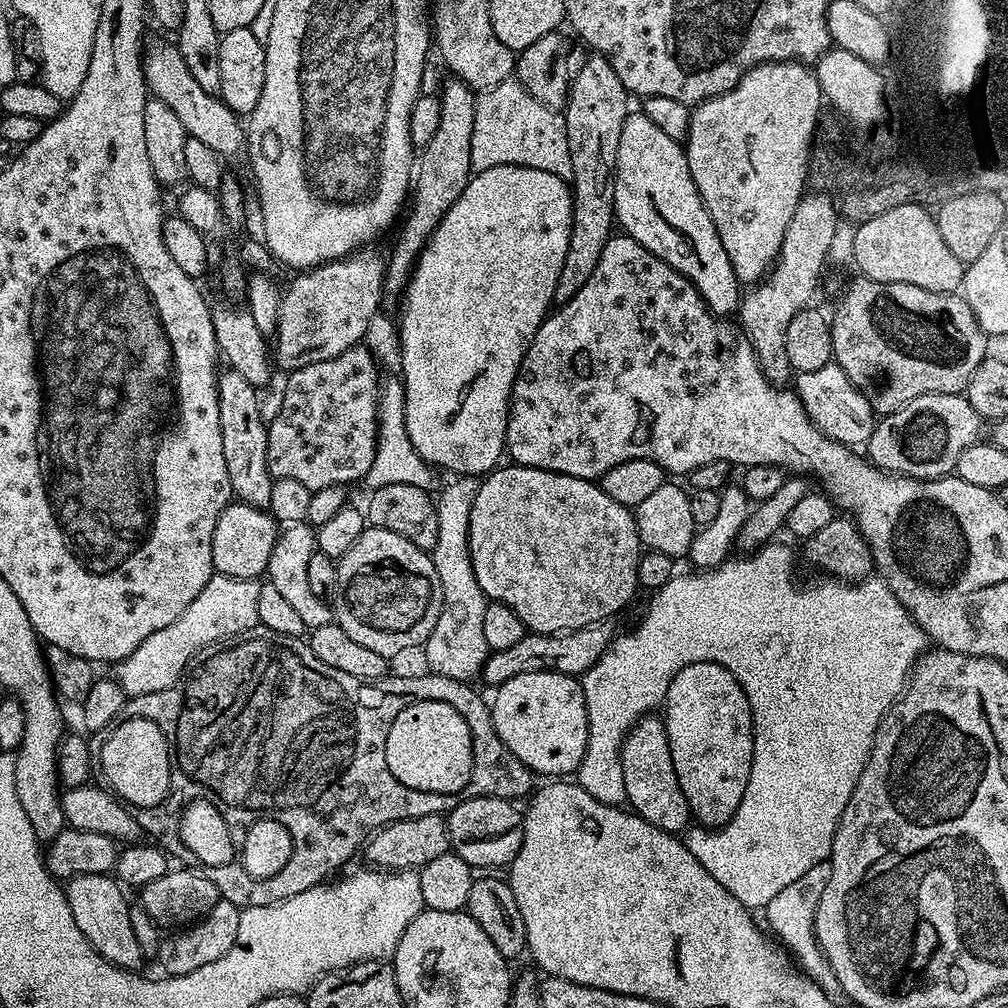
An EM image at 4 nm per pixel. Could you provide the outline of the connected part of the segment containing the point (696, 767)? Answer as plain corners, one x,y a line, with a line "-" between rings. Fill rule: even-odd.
698,662
697,664
685,664
681,672
672,679
668,687
668,693
665,694
662,701
662,709
663,708
662,719
666,726
668,741
670,742
670,758
674,758
674,774
678,774
678,786
682,786
682,794
688,803
688,811
695,819
696,816
700,819
697,821
699,821
701,825
707,826
712,830
721,828
723,824
730,822
734,810
738,810
738,802
742,802
742,794
746,794
746,782
750,782
750,766
752,765
752,755
754,754
750,702
742,690
742,686
734,678
734,674
730,674
730,670
726,670
722,666
711,664
710,662

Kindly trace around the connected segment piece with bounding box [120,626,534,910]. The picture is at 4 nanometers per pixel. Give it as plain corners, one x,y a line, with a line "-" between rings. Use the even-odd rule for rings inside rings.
254,627
247,628
245,632
239,633
231,638
225,639
223,642
208,645
207,648
196,653
192,657
191,664
188,665
183,677
177,680
174,686
170,686
166,690
158,690
154,694
142,694
141,696
131,697
122,706
120,711
122,714
130,714
134,718
140,720
150,720
156,726
162,726
162,732
168,740
168,762
174,766
174,758
172,758
172,746
176,748
176,760
180,760
182,764
190,766
190,768
198,768
198,770
206,770
206,776
200,778
190,778
194,786
182,790
182,792
164,792
166,796
170,796
168,802
158,802
162,808
166,808
166,820
170,820
170,830
174,832
174,836
180,830
208,830
210,822
216,822
216,818
220,818
224,822
224,828
228,830
230,836
230,846
232,846
232,854
230,860
220,862
216,866
206,866
200,873
206,878
210,878
221,897
236,904
237,909
243,910
245,908
253,908
254,906
266,906
267,904
277,904
286,898
294,898
301,896
306,890
323,885
324,880
328,876
328,871
336,872
356,851
363,849
368,841
372,839
376,833
383,830
388,824
394,822
402,822
410,818
422,818
423,816
438,816
447,814
456,807
458,800
455,795
450,793
426,793
425,790
414,790
409,786
404,786
402,782
394,778
390,774
390,769
386,766
386,736
390,731
391,723
394,718
403,708
410,703
409,698
416,700
445,700
451,701
454,710
458,710
462,718
466,720
466,724
472,728
473,738
473,774
470,785
471,795
474,796
497,796
503,800
510,800
513,802
519,801
519,796
527,797
533,791
534,774
531,770
520,761
518,754
514,754
506,746
506,742
502,742
502,738
498,738
498,730
494,730
494,718
492,717
492,710
487,699
483,700
478,693
472,689
471,683
463,680
450,681
445,676
437,676
435,674
428,674
425,680
408,680
404,684
404,692
408,697
404,697
400,692
391,692
388,688
380,688
379,683
365,682
354,678
350,674
345,674
343,670
334,670
334,666
326,666
326,662
321,662
318,658
314,658
314,650
310,650
310,646
299,636
287,636
286,634
278,634
269,628
-
256,824
274,824
274,830
278,830
280,826
286,828
280,836
280,840
284,838
284,850
292,852
292,854
284,854
284,856
294,856
292,862
288,862
288,866
274,876
274,882
270,886
258,886
252,884
250,878
246,878
244,874
248,872
246,866
246,842
248,836
252,832
252,828

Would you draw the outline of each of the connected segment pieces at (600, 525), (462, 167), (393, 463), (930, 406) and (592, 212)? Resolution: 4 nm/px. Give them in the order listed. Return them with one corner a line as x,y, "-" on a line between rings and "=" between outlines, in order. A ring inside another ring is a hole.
515,462
506,464
493,468
480,480
478,490
474,494
474,506
470,509
468,549
474,566
474,576
478,578
478,584
482,586
484,595
488,597
489,601
510,606
510,610
514,610
514,614
518,614
518,618
522,618
528,632
541,632
542,634
572,632
576,628
586,628
590,624
607,621
609,619
607,616
622,611
631,602
632,595
638,592
636,575
638,574
638,562
642,555
642,545
636,529
635,515
626,506
614,502
614,498
610,498
610,494
606,494
600,489
599,483
573,476
563,476
541,468
522,466
=
455,78
445,79
438,93
442,106
442,118
439,119
438,130
428,145
422,148
418,156
418,167
414,172
414,187
410,192
410,208
408,218
392,248
384,270
384,295
382,304
385,309
395,309
398,298
403,297
404,289
408,287
408,279
416,269
420,252
428,245
428,240
434,234
438,222
458,202
458,194
466,190
474,173
470,162
470,134
474,134
474,106
477,93
=
381,375
380,401
378,402
378,442
374,463
364,476
363,483
369,489
382,486
418,486
418,490
432,492
437,487
437,469
426,463
418,450
414,450
414,442
410,442
410,434
406,434
406,414
404,413
404,384
399,375
=
959,392
922,394
898,411
881,415
877,419
866,445
866,456
884,472
891,472
897,476
912,476
916,480
937,480
955,473
962,450
981,439
980,426
982,419
974,410
974,406
970,406
967,395
=
592,54
584,65
575,69
572,89
562,115
566,126
566,142
570,142
570,166
572,178
572,229
566,259
562,261
562,274
558,274
558,286
554,301
563,306
586,286
606,242
614,235
614,186
616,185
616,159
622,138
622,122
630,111
630,94
622,86
614,66
605,56

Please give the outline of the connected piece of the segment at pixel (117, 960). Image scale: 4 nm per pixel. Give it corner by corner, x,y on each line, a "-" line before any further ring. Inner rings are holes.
82,874
81,876
76,876
72,880
67,881
66,884
66,895
68,897
68,912
74,914
74,926
78,930
82,930
82,934
86,938
86,942
90,942
93,952
96,952
100,955
100,959
108,960
111,962
115,968
122,968
125,970
136,970
140,963
146,960
144,951
140,946
138,946
138,938
134,938
134,926
130,926
130,901
124,897
125,889
121,887
119,883
111,875
108,874

